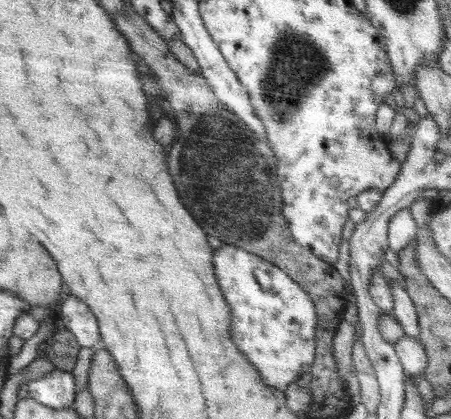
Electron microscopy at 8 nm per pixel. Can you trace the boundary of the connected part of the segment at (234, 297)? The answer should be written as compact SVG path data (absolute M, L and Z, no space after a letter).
M221 246L213 251L213 271L231 311L231 340L257 369L265 386L284 391L304 373L310 373L315 358L315 331L317 313L315 305L304 288L285 271L236 246Z

